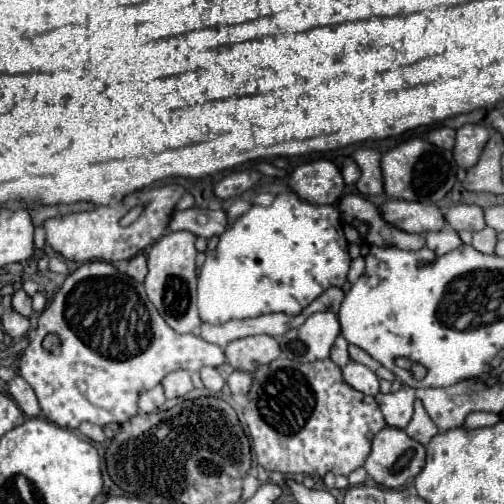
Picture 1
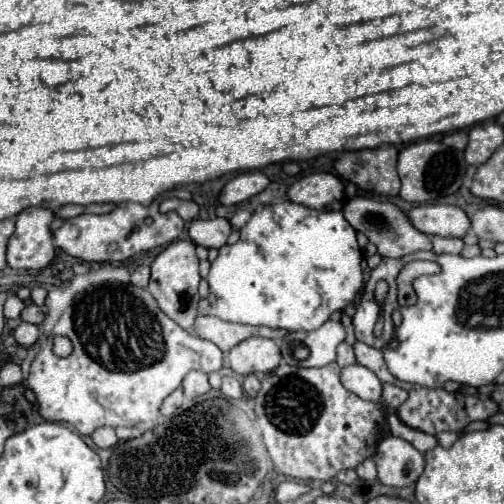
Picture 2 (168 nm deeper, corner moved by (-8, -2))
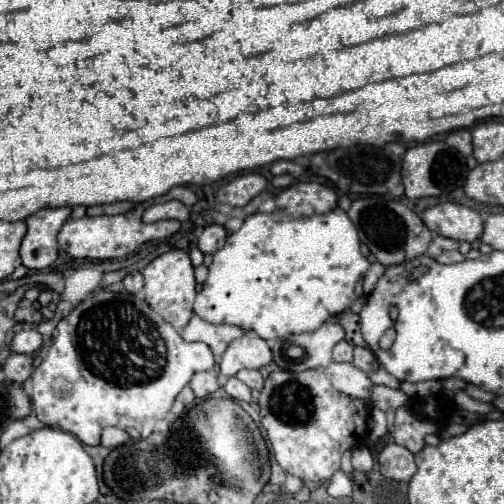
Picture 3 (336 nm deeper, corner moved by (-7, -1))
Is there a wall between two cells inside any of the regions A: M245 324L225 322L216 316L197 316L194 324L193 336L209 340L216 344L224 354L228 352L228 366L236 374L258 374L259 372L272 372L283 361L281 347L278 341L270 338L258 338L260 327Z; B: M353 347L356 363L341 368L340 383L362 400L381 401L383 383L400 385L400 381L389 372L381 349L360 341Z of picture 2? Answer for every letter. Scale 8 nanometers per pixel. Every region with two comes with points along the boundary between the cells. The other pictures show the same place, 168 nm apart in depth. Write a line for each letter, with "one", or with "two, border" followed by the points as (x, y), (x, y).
A: two, border (257, 336), (250, 336), (227, 351)
B: two, border (356, 363), (368, 367), (383, 382)

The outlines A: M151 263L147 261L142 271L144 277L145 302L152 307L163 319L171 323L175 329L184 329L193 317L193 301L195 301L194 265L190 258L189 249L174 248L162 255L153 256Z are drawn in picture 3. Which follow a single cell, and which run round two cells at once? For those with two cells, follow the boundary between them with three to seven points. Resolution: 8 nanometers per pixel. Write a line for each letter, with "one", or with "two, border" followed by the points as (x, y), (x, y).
A: one

